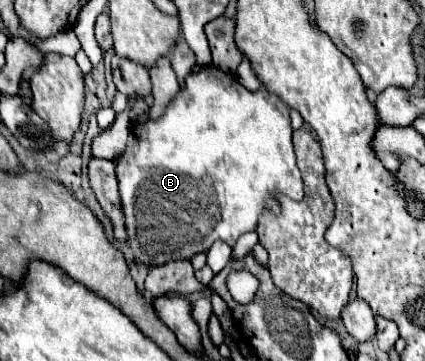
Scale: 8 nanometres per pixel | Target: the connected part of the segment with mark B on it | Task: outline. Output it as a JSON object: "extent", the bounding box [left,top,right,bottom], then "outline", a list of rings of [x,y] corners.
{"extent":[115,65,303,267],"outline":[[[213,65],[203,67],[199,73],[189,73],[185,77],[185,85],[171,99],[171,103],[167,105],[165,113],[159,119],[147,119],[145,123],[135,123],[131,127],[127,149],[115,161],[115,173],[117,173],[117,181],[119,181],[119,197],[121,197],[123,217],[125,217],[127,241],[131,245],[135,263],[147,265],[147,267],[159,267],[159,265],[165,265],[171,261],[191,261],[193,255],[209,251],[215,241],[223,241],[229,247],[233,247],[243,233],[257,229],[259,217],[265,211],[281,215],[281,205],[277,199],[279,195],[289,197],[293,201],[301,201],[303,199],[303,179],[301,179],[301,173],[297,167],[291,133],[293,133],[293,129],[289,123],[289,109],[281,101],[277,101],[277,97],[273,97],[265,87],[259,87],[255,93],[251,93],[241,83],[237,83],[237,79],[231,73],[225,73]]]}

